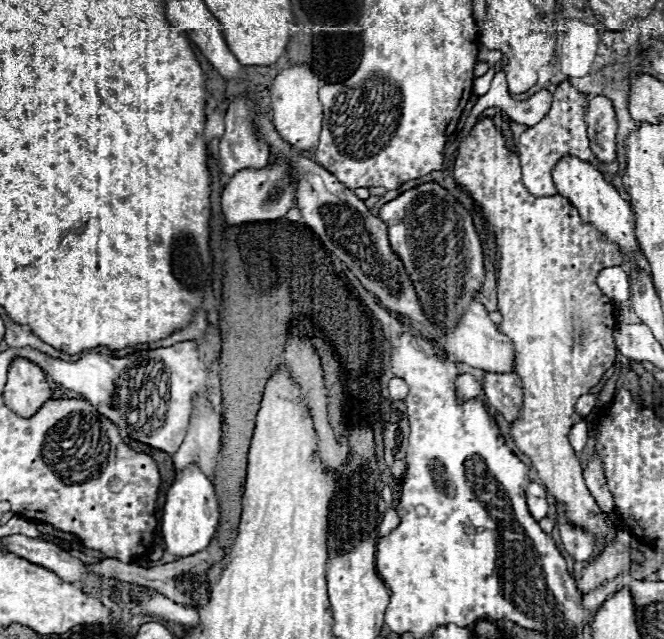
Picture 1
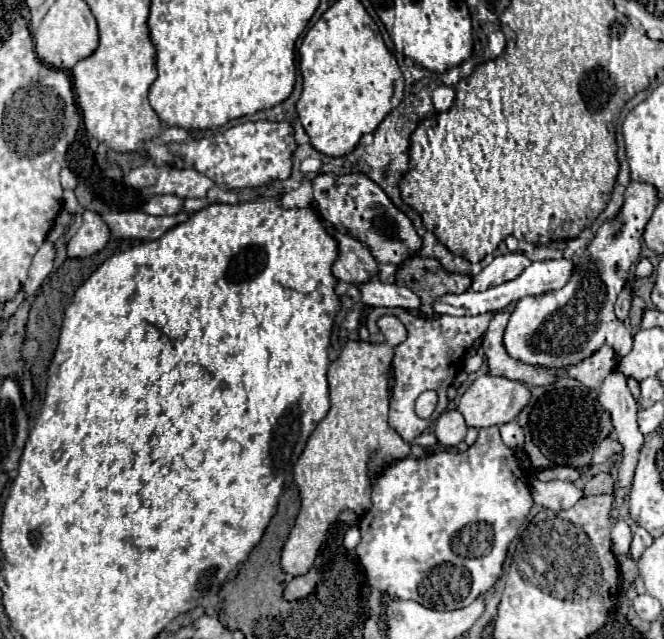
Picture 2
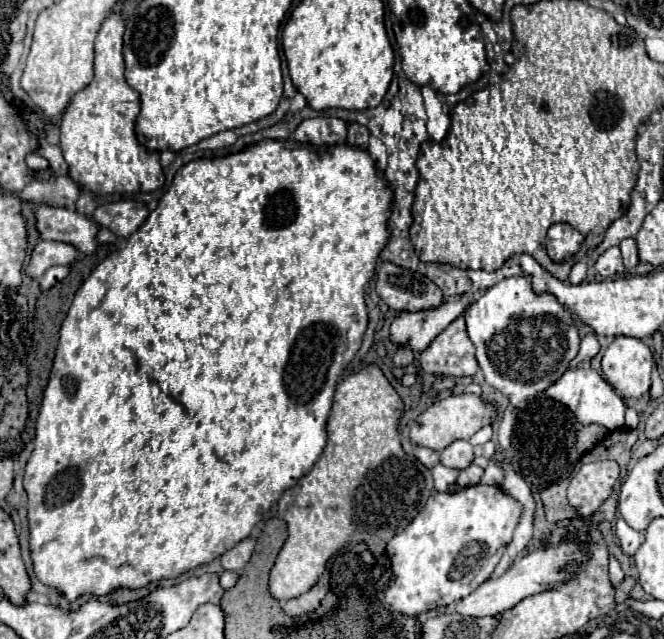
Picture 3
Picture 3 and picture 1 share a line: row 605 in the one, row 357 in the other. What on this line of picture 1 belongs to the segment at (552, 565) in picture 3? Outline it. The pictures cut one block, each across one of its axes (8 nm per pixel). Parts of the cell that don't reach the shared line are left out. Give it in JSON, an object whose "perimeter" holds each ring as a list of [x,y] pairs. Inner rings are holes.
{"perimeter":[[[476,300],[470,304],[470,310],[460,318],[458,328],[448,336],[440,336],[440,342],[448,350],[448,354],[456,356],[458,362],[464,362],[472,368],[480,368],[484,372],[496,372],[496,374],[516,372],[516,350],[512,340],[498,330],[498,326],[488,318],[486,308]]]}

